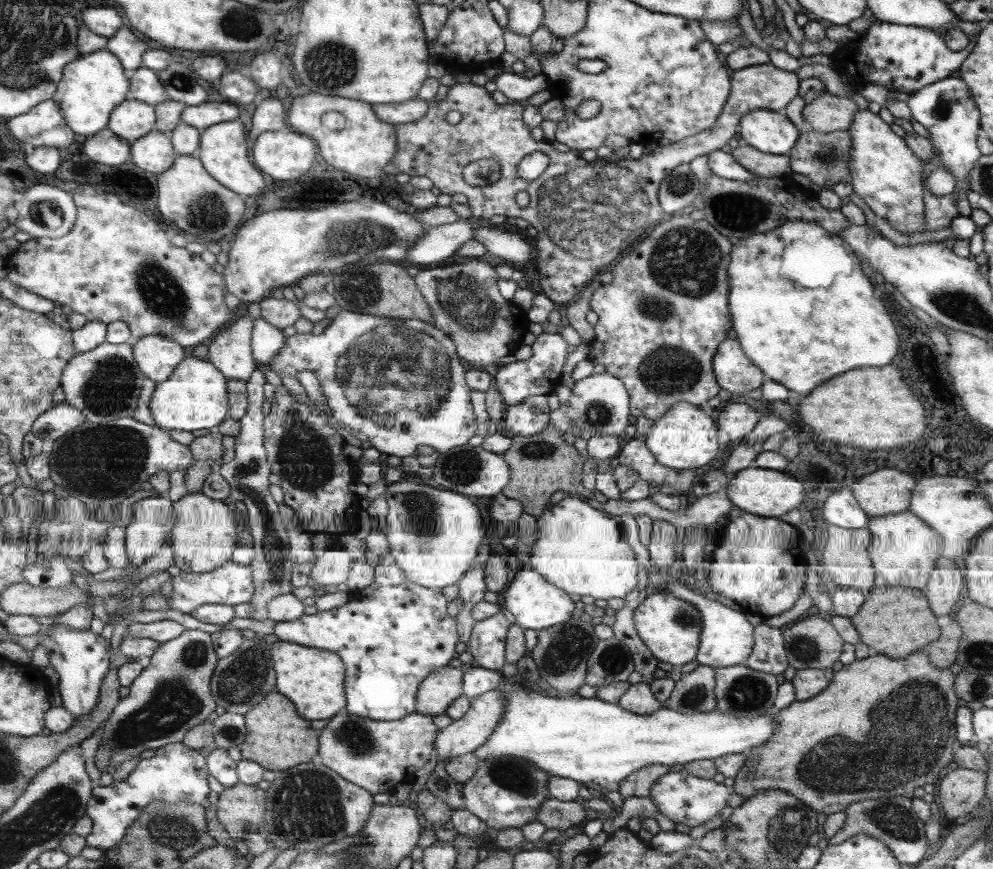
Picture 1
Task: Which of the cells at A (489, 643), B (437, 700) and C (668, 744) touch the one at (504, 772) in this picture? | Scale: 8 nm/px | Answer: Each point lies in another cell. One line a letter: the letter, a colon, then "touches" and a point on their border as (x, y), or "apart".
A: apart
B: apart
C: touches (517, 757)

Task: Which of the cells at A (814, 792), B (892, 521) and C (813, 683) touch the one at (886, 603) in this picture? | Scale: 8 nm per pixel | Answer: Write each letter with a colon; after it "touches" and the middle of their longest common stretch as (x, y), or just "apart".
A: touches (889, 656)
B: touches (900, 586)
C: apart

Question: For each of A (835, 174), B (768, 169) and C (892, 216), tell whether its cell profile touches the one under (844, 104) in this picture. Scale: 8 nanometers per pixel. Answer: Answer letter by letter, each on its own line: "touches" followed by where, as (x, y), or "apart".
A: touches (828, 131)
B: apart
C: touches (851, 118)

